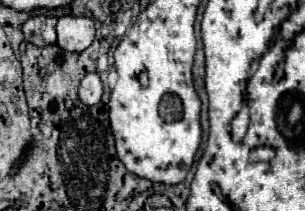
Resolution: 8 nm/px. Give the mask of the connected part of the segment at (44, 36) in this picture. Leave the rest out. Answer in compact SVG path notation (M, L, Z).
M32 16L22 32L24 32L24 40L42 48L42 46L48 46L48 44L54 44L56 42L56 18L54 16Z

